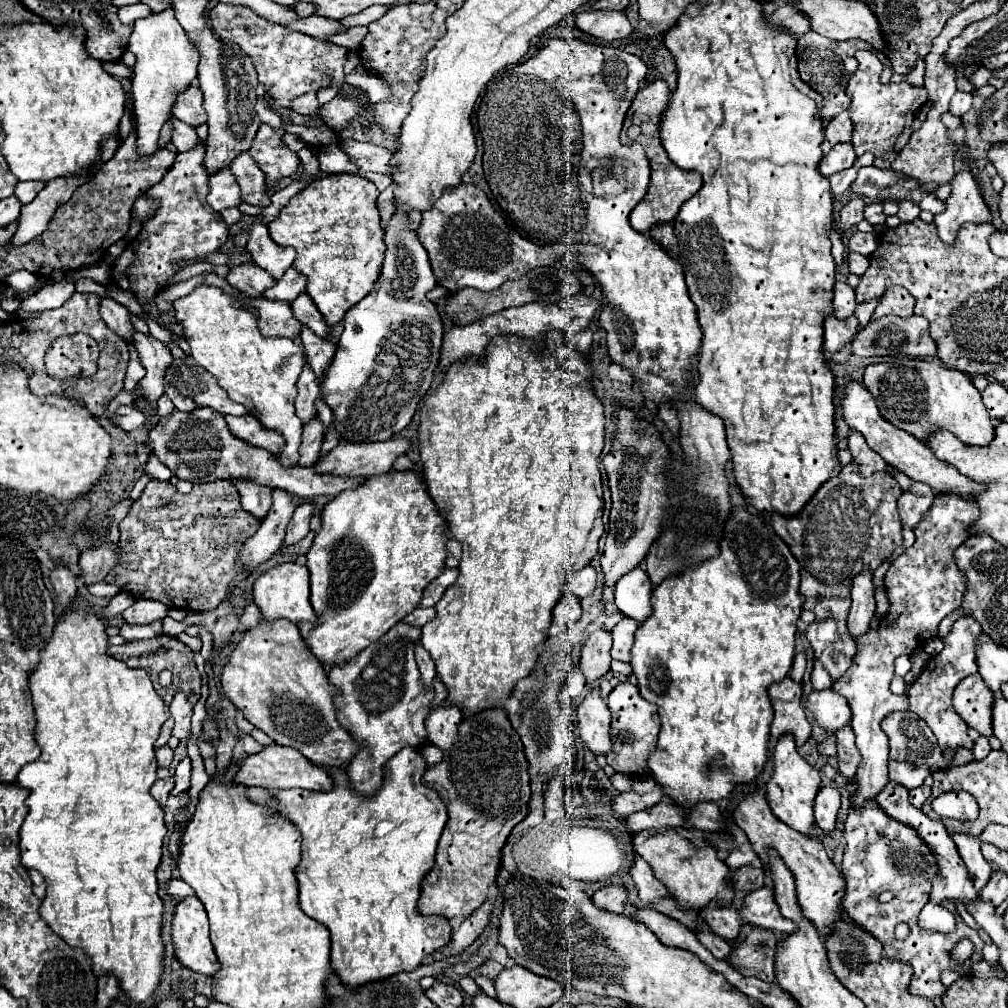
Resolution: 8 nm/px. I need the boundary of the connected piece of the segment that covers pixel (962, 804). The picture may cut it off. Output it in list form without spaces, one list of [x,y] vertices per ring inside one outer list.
[[[956,790],[956,792],[946,792],[938,796],[932,802],[932,808],[940,816],[956,818],[956,820],[976,820],[978,818],[978,804],[972,794]]]

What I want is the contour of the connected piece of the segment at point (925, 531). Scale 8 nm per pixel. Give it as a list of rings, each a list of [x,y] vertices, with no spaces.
[[[938,492],[930,510],[924,514],[922,522],[914,528],[916,542],[902,556],[898,556],[884,576],[886,596],[890,602],[888,614],[880,620],[876,630],[868,630],[856,640],[858,654],[846,674],[832,686],[842,694],[852,710],[852,730],[856,734],[856,746],[862,754],[858,766],[856,782],[858,792],[854,796],[854,806],[862,806],[872,800],[888,784],[888,740],[880,728],[886,714],[908,708],[906,696],[896,696],[890,692],[890,680],[894,678],[894,660],[902,654],[912,654],[928,638],[938,636],[938,624],[956,608],[960,608],[966,592],[966,576],[958,570],[954,560],[954,550],[972,536],[972,526],[980,516],[980,508],[972,500],[964,500],[956,494]]]

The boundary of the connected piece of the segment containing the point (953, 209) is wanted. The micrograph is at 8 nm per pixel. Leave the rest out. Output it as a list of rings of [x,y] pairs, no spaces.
[[[962,170],[954,176],[952,194],[946,200],[946,210],[934,216],[938,238],[946,244],[954,244],[960,226],[966,222],[992,222],[992,214],[970,170]]]

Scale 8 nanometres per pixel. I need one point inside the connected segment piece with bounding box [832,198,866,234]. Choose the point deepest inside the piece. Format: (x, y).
(851, 214)

